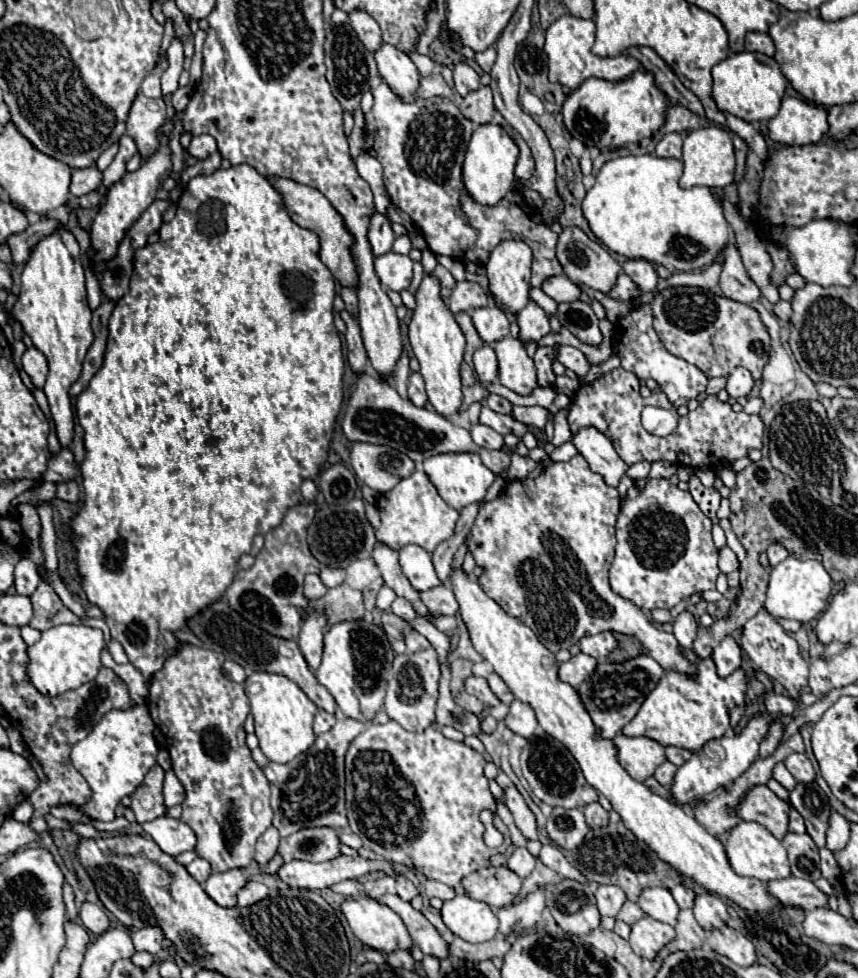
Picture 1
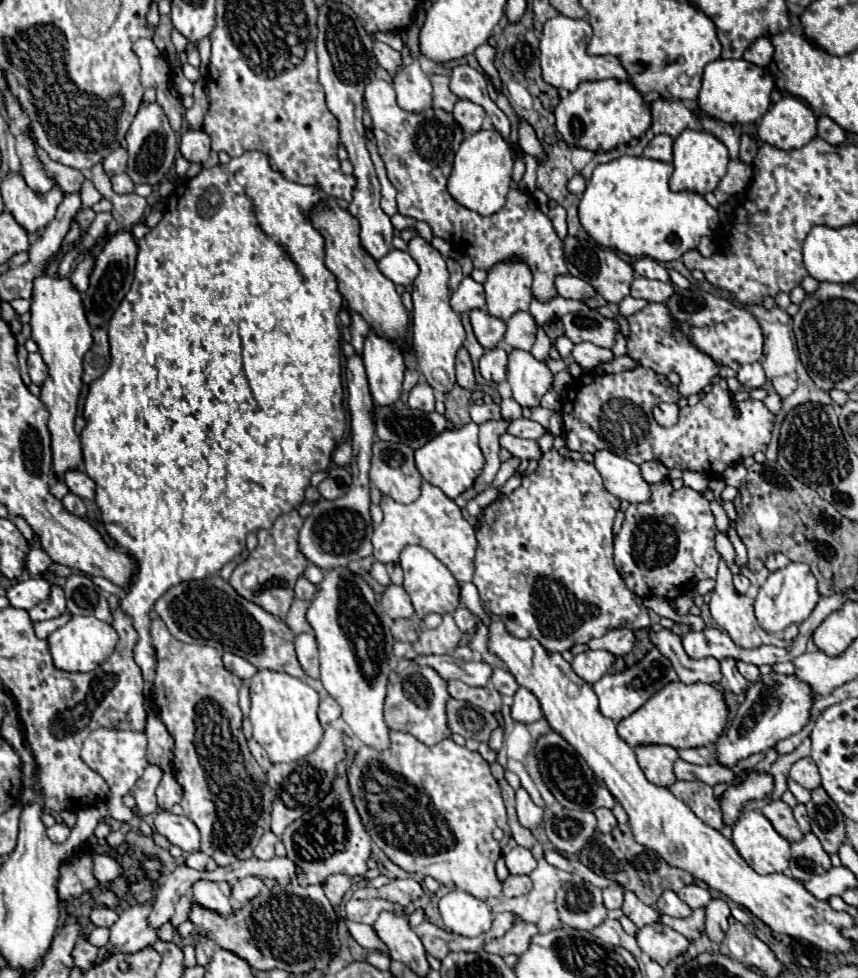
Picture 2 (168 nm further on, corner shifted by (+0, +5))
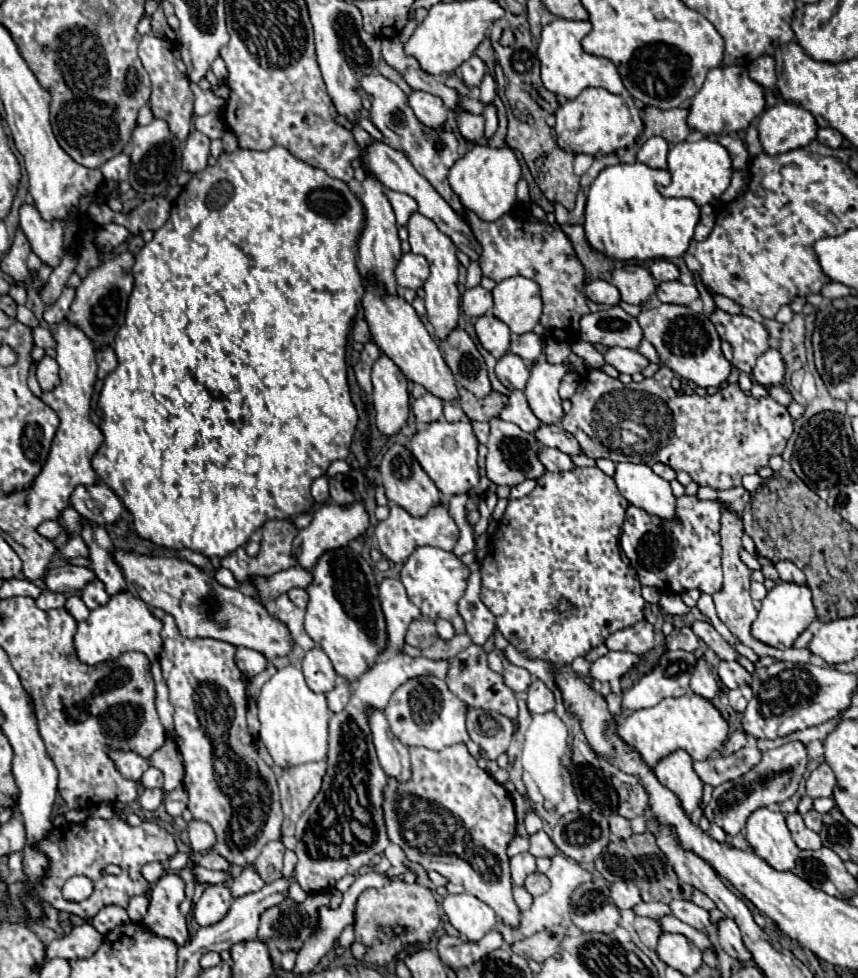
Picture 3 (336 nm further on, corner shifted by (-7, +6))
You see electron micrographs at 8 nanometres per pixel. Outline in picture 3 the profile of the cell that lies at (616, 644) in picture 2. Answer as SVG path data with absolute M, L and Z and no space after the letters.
M636 622L632 628L614 632L606 640L608 650L626 650L634 654L646 654L654 648L654 628L650 622Z

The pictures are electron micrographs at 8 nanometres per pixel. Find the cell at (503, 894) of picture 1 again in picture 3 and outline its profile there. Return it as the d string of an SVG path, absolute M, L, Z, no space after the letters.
M534 872L534 874L530 874L530 876L526 878L524 888L526 888L532 896L540 896L540 894L544 894L544 892L550 888L550 880L548 880L542 872Z

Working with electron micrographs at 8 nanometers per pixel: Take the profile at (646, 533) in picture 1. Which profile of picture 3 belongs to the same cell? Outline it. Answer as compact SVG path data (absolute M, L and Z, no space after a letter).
M680 496L676 502L678 522L662 520L642 508L628 506L620 534L620 550L628 556L644 586L652 586L662 594L680 594L700 590L714 594L722 588L720 566L720 508L714 500L698 500L696 496Z

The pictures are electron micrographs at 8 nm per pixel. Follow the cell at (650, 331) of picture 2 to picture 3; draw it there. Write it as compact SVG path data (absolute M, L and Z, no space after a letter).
M660 304L658 308L644 308L638 316L638 322L644 330L644 338L656 348L664 366L682 378L694 382L696 386L708 388L726 382L730 376L732 364L724 358L720 350L720 338L708 316L694 314L688 306Z

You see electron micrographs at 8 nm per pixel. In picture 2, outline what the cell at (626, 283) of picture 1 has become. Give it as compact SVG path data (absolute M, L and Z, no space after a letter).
M635 275L633 283L631 283L631 297L665 303L671 295L673 295L673 287L667 283L661 283L661 281L651 281L647 277Z

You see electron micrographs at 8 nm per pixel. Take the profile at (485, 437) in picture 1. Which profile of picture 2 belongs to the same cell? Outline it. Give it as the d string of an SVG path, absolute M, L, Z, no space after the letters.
M503 433L499 437L499 445L505 447L511 455L515 455L515 457L519 457L523 461L525 459L539 459L541 457L541 449L531 439L519 439L519 437L513 437L509 433Z

